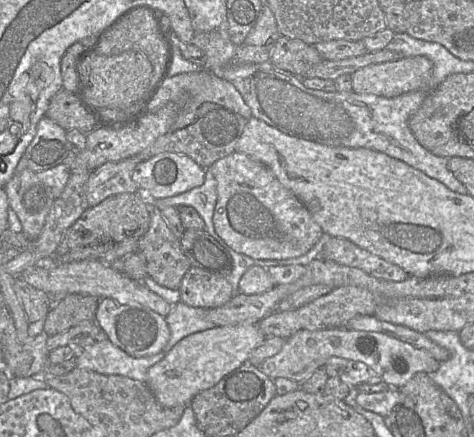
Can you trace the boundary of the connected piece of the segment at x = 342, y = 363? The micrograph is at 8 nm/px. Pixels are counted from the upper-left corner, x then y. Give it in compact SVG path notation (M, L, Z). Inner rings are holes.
M331 357L323 367L328 377L339 378L351 387L356 387L361 383L377 383L383 381L373 374L365 363L359 361Z

